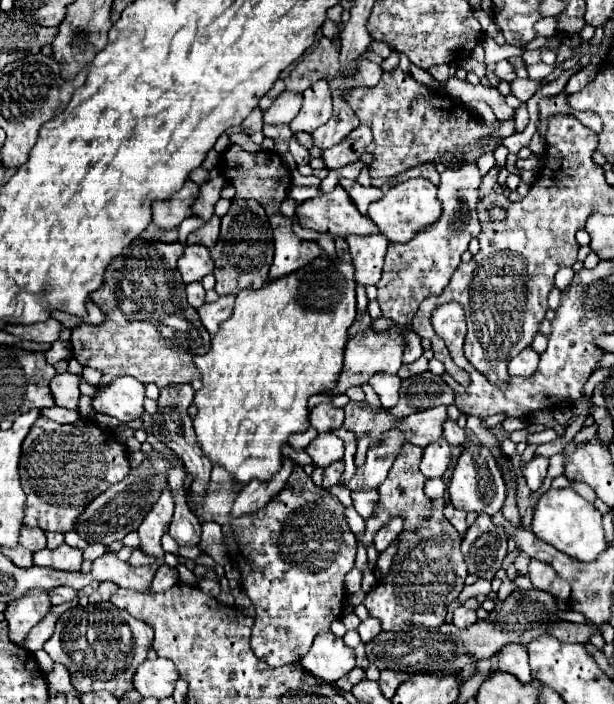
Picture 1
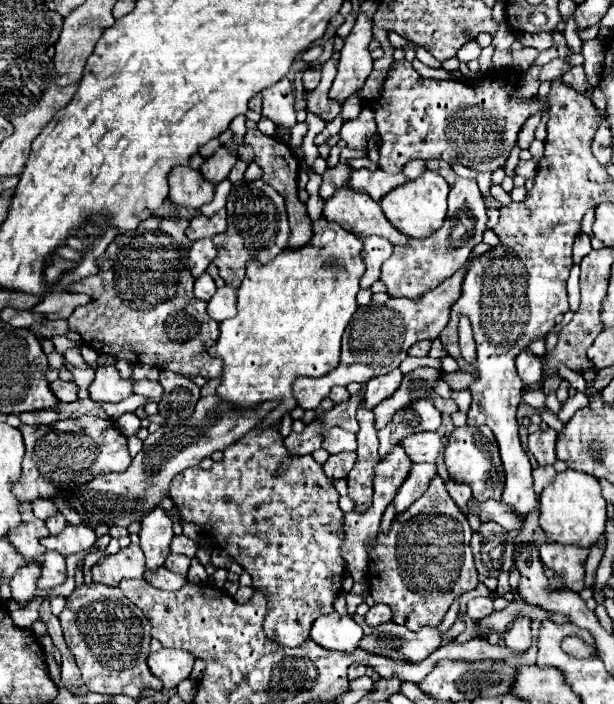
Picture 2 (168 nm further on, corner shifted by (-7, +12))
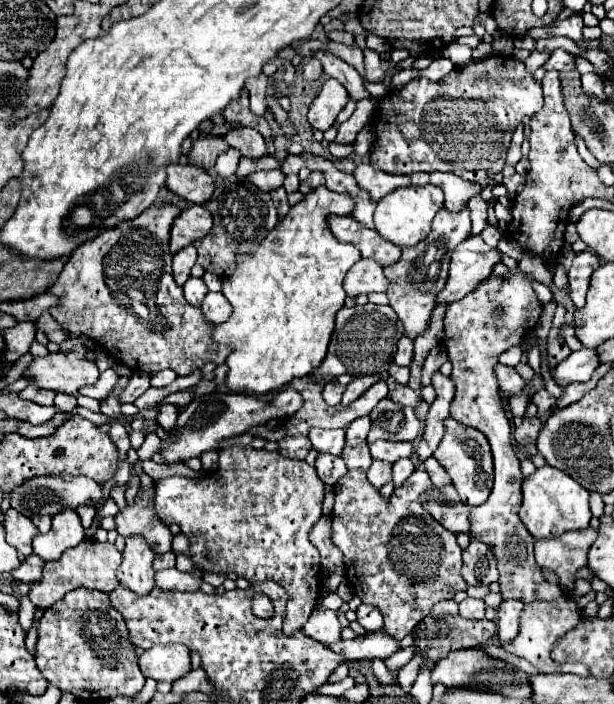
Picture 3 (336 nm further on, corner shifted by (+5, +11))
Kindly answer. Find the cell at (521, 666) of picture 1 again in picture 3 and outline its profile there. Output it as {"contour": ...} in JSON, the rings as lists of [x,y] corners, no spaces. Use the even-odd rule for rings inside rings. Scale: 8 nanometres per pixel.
{"contour":[[[502,601],[498,607],[498,639],[500,643],[508,643],[518,633],[518,619],[524,603],[522,601]]]}

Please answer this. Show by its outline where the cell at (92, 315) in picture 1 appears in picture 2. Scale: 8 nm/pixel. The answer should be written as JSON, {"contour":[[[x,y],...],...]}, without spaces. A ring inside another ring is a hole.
{"contour":[[[60,292],[60,294],[48,294],[40,304],[36,304],[34,312],[46,316],[46,320],[58,320],[58,318],[68,318],[78,306],[88,304],[92,298],[86,294],[70,294],[70,292]]]}

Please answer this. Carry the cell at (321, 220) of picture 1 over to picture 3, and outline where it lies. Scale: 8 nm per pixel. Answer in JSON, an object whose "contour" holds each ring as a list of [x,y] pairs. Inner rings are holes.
{"contour":[[[332,215],[328,217],[328,227],[338,241],[352,243],[362,253],[362,257],[372,257],[380,265],[390,265],[400,259],[398,245],[384,241],[384,237],[380,237],[374,229],[368,229],[366,225],[358,223],[354,217]]]}

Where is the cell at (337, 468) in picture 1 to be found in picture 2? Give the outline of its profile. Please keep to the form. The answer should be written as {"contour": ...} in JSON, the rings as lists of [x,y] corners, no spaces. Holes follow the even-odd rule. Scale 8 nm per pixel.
{"contour":[[[342,452],[342,454],[334,454],[326,460],[324,464],[324,472],[332,478],[332,480],[338,480],[338,478],[346,478],[348,472],[354,468],[354,462],[356,462],[356,452]]]}

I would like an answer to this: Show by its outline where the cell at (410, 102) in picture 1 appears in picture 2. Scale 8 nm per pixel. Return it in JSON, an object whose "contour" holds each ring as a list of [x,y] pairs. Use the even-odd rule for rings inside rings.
{"contour":[[[408,60],[392,64],[384,80],[380,98],[372,104],[380,134],[380,160],[384,172],[398,174],[410,160],[444,160],[462,164],[476,172],[502,168],[516,146],[524,122],[548,108],[548,100],[538,96],[518,98],[520,70],[492,70],[484,74],[484,84],[468,80],[430,80],[416,74]]]}

